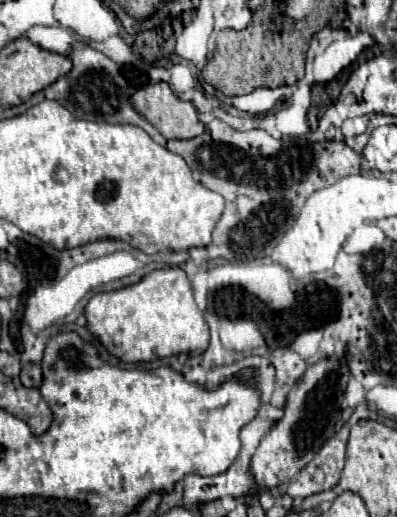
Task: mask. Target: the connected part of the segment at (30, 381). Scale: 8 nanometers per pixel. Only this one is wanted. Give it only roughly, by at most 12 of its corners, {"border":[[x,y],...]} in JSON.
{"border":[[24,364],[20,380],[28,388],[42,386],[38,364]]}

